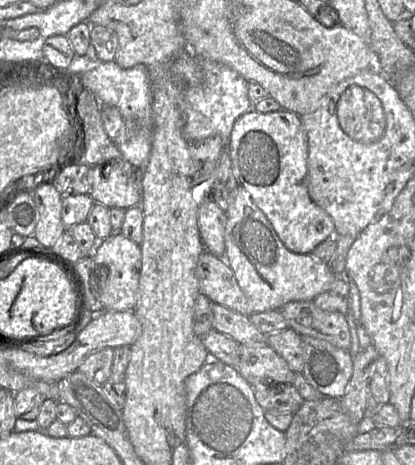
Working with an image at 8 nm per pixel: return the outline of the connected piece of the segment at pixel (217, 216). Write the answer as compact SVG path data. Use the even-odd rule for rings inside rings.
M206 198L198 207L197 219L204 248L215 256L224 257L226 213L215 201Z

